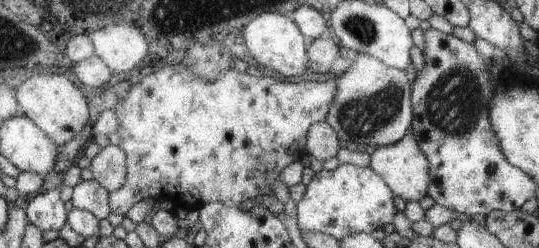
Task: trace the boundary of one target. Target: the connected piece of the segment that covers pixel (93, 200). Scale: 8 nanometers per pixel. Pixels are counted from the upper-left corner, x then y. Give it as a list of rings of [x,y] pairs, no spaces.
[[[90,179],[89,181],[80,181],[73,187],[70,200],[73,208],[88,211],[99,222],[102,219],[107,219],[111,212],[108,206],[108,197],[109,193],[95,180]]]

